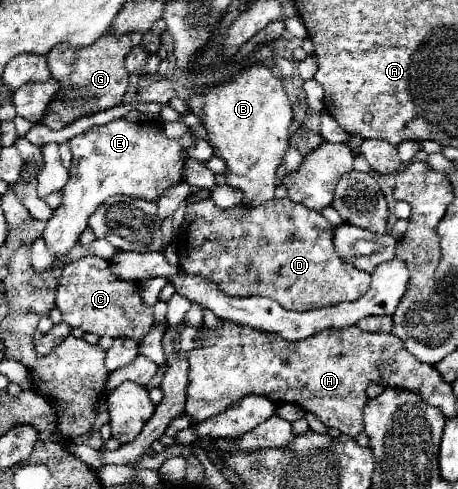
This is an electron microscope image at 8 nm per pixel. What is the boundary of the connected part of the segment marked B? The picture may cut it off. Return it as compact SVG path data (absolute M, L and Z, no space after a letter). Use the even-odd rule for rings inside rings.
M251 66L243 70L241 74L237 74L233 80L211 86L205 94L193 96L189 100L189 108L193 114L197 110L199 118L203 120L207 134L209 134L209 144L213 148L213 154L225 160L227 184L243 192L241 204L245 208L253 208L253 206L265 204L267 200L273 200L275 188L277 188L277 168L281 166L283 156L289 150L289 126L293 122L293 108L287 98L283 80L277 78L267 66Z

